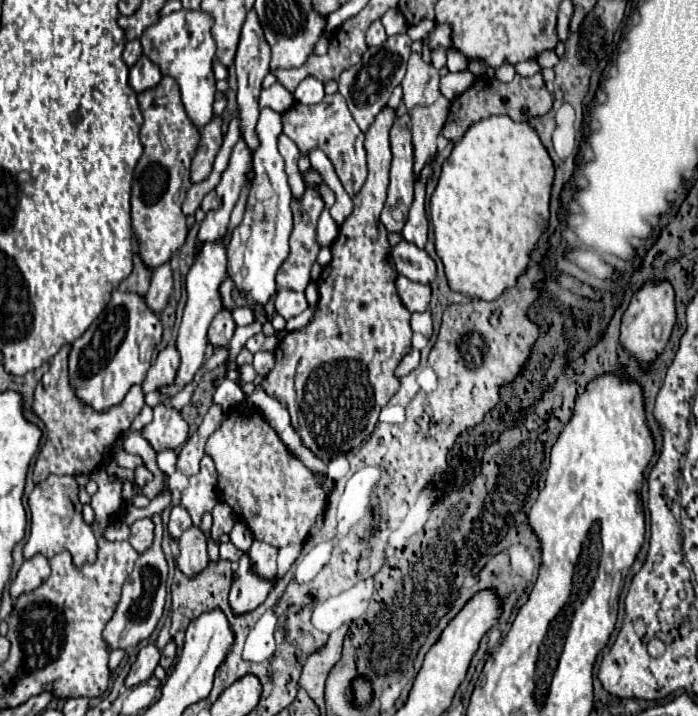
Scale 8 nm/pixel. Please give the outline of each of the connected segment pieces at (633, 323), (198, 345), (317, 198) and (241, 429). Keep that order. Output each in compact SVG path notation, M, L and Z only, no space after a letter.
M646 282L632 298L628 310L622 316L620 326L620 344L624 350L628 350L642 366L642 370L648 370L650 364L656 360L658 354L662 354L664 346L670 340L672 326L676 322L676 310L674 310L674 290L668 282L656 284Z
M208 244L208 248L202 248L200 254L196 256L188 276L186 276L186 306L184 306L184 314L182 314L182 322L178 328L178 338L176 338L176 350L180 354L180 368L176 372L176 378L172 384L160 386L156 388L160 394L166 396L174 396L178 394L186 384L192 382L194 374L200 370L202 362L204 362L204 354L206 354L206 346L208 346L208 326L212 322L212 318L222 310L222 302L220 302L220 294L218 294L218 286L220 282L226 278L226 248L224 244Z
M306 186L302 198L294 198L294 196L292 196L294 230L292 230L292 234L290 234L290 254L288 254L288 258L282 262L282 266L278 268L278 274L276 274L276 284L278 284L278 288L292 288L292 290L296 290L296 292L302 292L302 290L308 286L308 282L310 282L310 268L312 268L312 264L316 262L316 256L318 256L318 250L320 250L320 246L318 246L318 242L316 242L316 222L318 222L322 210L324 210L324 200L322 200L322 196L320 196L314 188L310 188L310 186Z
M230 410L224 422L220 424L220 428L208 438L206 452L214 460L214 466L216 466L222 500L234 508L236 518L242 520L250 528L254 540L268 542L276 548L302 542L310 534L318 518L324 514L322 484L312 476L308 468L304 468L304 464L300 464L300 460L296 460L284 448L274 428L258 412L244 414L238 410Z

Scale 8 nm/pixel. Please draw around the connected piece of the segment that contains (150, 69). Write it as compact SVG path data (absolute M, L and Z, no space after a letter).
M140 56L138 62L130 68L130 78L128 84L136 90L136 92L144 92L148 88L154 88L160 82L162 74L160 68L156 68L154 62L150 62L146 56Z

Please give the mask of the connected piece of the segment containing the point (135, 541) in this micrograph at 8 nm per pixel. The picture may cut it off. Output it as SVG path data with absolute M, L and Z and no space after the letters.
M150 518L138 520L130 526L130 544L138 550L144 552L152 546L152 538L154 538L154 524Z

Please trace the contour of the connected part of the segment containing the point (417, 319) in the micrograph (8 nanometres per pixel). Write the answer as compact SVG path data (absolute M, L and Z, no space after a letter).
M430 310L420 314L420 312L414 312L412 314L412 330L414 332L422 332L426 338L432 334L432 316L430 316Z

